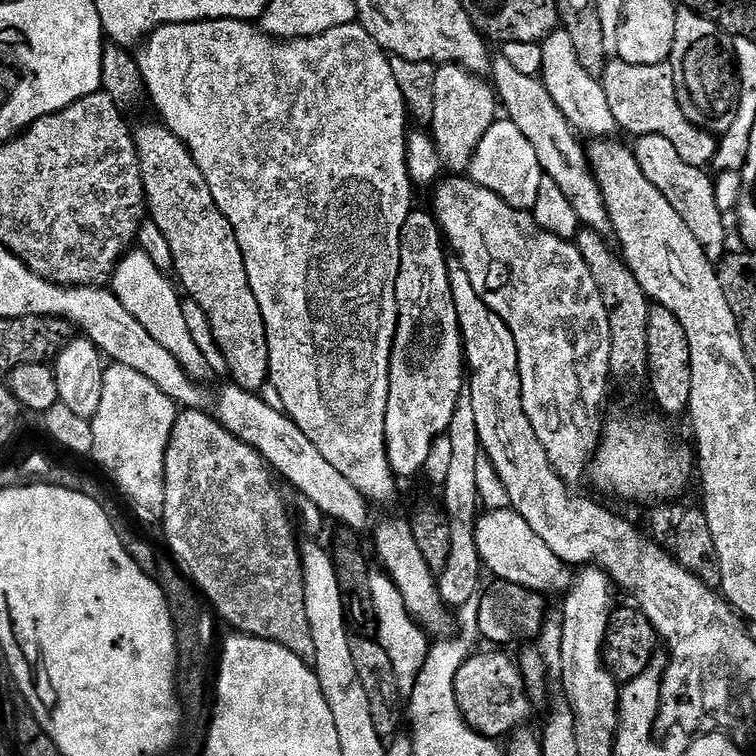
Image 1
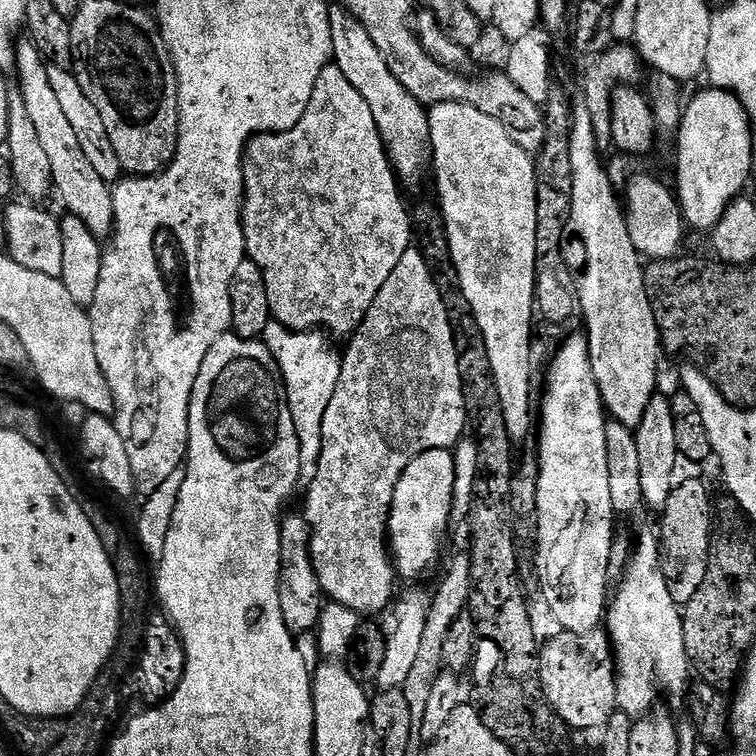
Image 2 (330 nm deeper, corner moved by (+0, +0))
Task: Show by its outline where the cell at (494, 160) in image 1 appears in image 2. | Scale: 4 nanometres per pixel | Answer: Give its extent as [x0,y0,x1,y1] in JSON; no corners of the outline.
[428,102,538,445]

